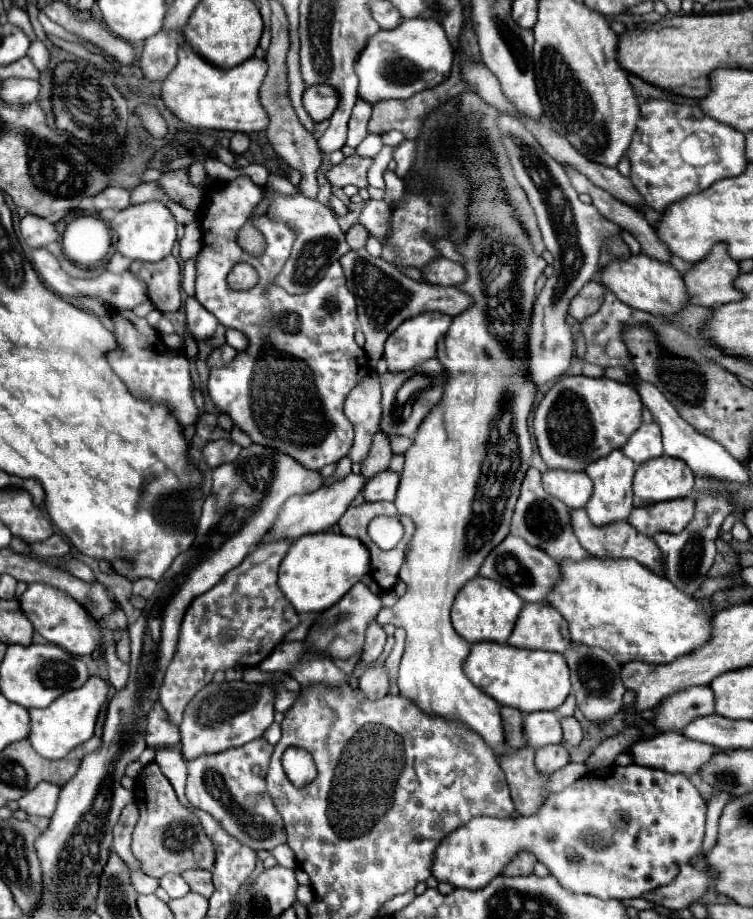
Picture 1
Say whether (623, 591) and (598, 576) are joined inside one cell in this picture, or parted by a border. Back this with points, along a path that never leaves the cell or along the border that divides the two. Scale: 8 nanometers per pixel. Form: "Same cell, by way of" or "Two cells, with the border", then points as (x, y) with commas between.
Same cell, by way of (611, 582)

